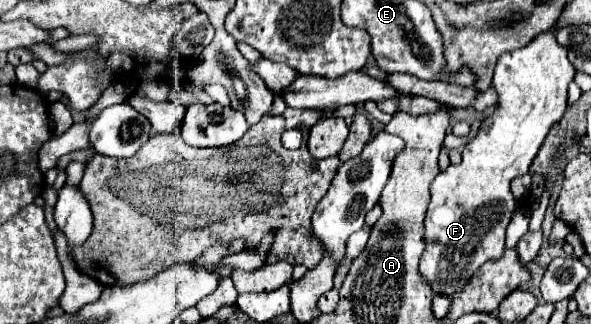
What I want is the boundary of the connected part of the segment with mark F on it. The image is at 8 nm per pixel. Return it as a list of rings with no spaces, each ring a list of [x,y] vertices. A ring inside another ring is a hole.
[[[544,32],[528,46],[498,60],[492,80],[498,92],[494,114],[484,118],[476,136],[464,144],[462,162],[440,172],[430,188],[432,200],[424,218],[426,250],[420,258],[420,276],[434,294],[454,296],[484,262],[498,260],[504,254],[506,226],[516,210],[510,182],[528,174],[546,134],[564,116],[568,84],[574,74],[568,50],[556,42],[554,32]]]

